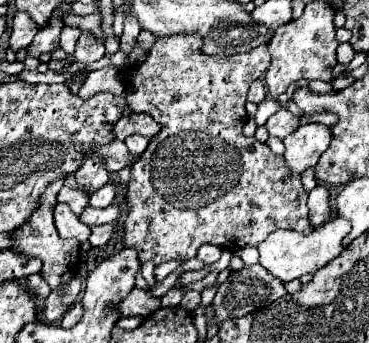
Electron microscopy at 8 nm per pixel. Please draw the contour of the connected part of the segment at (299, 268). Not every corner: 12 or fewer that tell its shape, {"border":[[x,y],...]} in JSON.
{"border":[[340,217],[311,234],[275,230],[259,264],[283,282],[315,274],[343,250]]}

